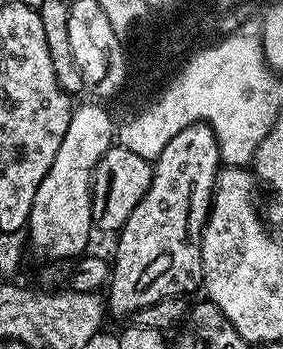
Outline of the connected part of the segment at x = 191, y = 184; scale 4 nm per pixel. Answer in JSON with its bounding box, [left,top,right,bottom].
[106,124,222,317]

